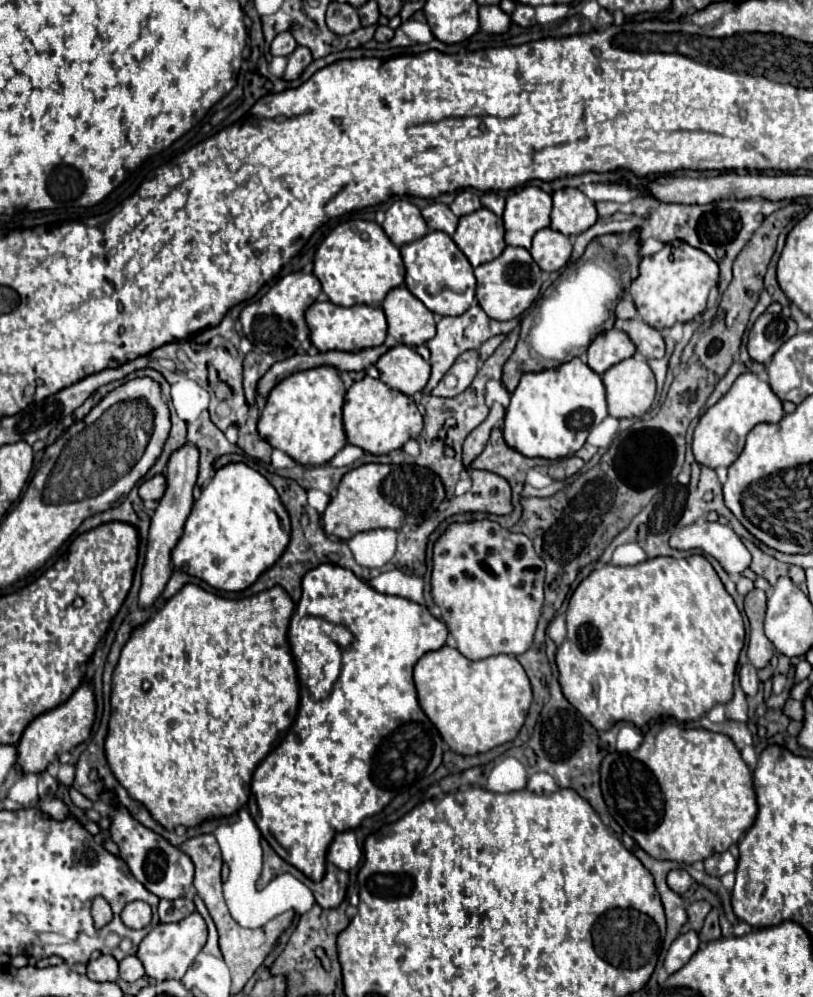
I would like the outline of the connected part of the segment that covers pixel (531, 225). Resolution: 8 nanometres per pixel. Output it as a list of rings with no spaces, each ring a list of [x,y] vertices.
[[[524,187],[506,199],[504,227],[506,243],[530,249],[536,231],[550,225],[552,197],[538,187]]]

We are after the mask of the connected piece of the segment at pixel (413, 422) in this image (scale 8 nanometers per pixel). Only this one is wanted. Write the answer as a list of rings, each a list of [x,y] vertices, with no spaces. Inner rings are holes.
[[[366,375],[362,381],[356,381],[348,393],[344,403],[344,431],[348,437],[348,443],[374,453],[384,455],[396,449],[402,449],[402,445],[410,439],[416,439],[422,431],[422,415],[416,407],[416,403],[394,389],[390,389],[380,379],[374,379]]]

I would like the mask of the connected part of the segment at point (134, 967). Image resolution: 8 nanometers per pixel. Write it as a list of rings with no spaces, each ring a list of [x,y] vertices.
[[[136,955],[124,957],[120,961],[120,979],[124,979],[124,981],[136,981],[140,977],[144,977],[144,965],[142,965],[142,961]]]

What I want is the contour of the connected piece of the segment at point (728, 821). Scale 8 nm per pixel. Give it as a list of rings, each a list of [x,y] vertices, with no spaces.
[[[656,723],[644,735],[642,745],[630,753],[610,753],[600,763],[600,785],[610,815],[648,855],[662,861],[694,863],[714,853],[728,851],[752,827],[758,805],[752,773],[734,741],[724,733],[678,727],[676,723]]]

